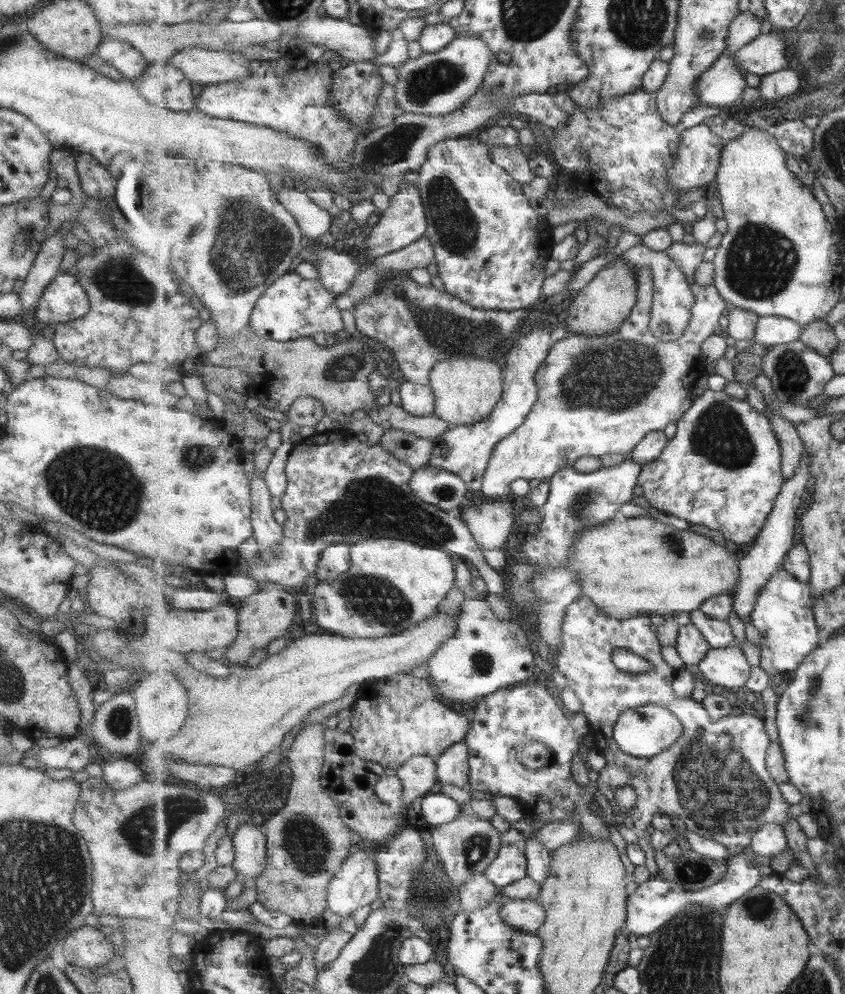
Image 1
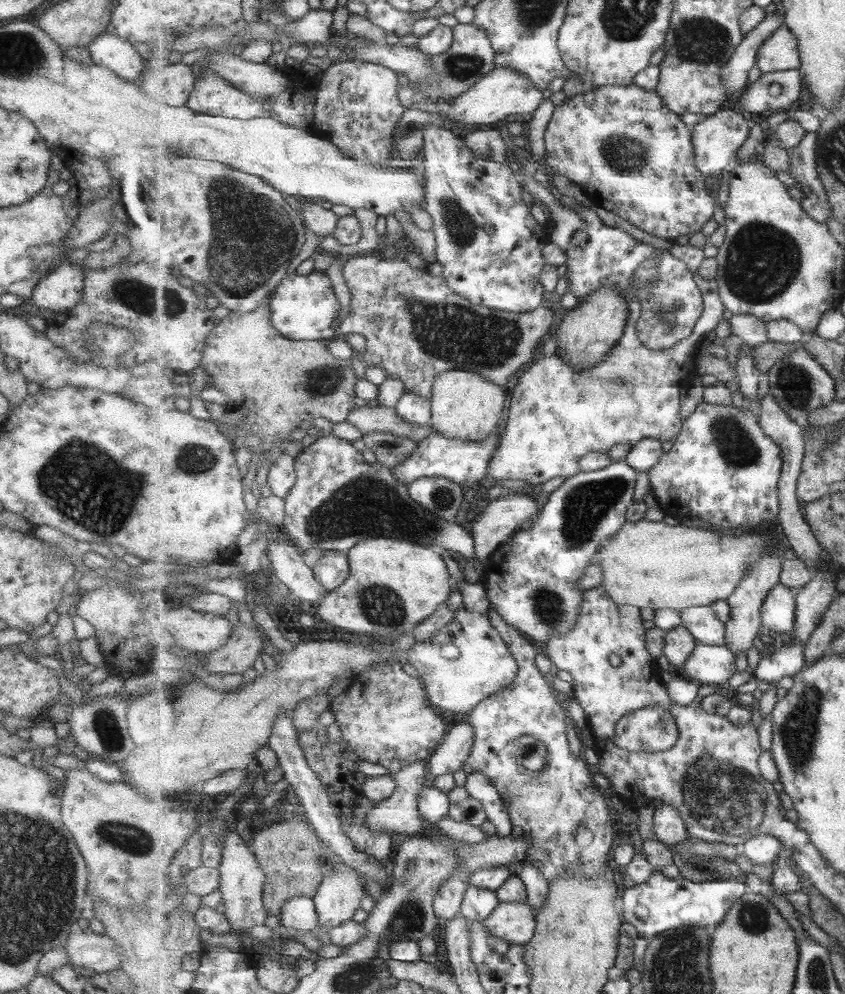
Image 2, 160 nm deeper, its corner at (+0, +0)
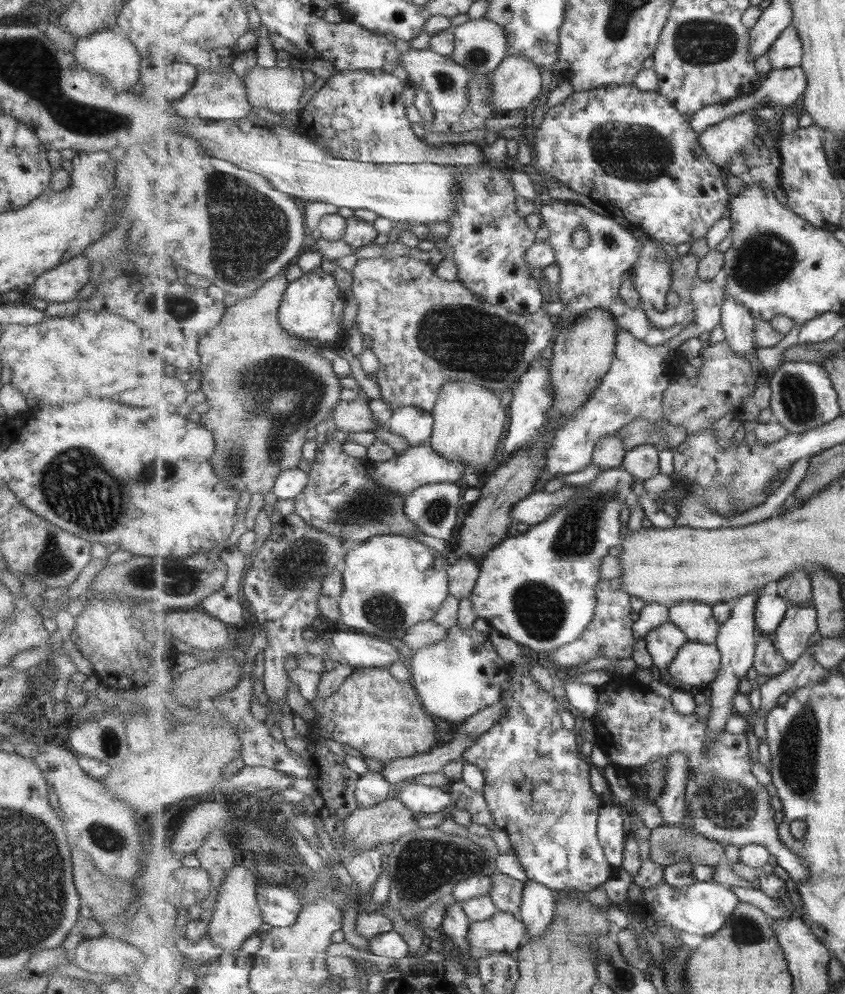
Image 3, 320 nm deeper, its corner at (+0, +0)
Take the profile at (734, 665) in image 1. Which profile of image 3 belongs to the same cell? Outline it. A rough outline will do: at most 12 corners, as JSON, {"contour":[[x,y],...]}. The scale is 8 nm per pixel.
{"contour":[[687,641],[668,673],[700,691],[721,670],[716,644]]}

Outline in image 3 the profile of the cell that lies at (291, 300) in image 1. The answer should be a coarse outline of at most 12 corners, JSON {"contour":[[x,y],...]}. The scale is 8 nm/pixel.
{"contour":[[323,266],[289,283],[278,317],[293,336],[343,341],[345,293]]}

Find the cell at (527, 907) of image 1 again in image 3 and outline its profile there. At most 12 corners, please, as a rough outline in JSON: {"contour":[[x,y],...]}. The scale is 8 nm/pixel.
{"contour":[[497,911],[470,924],[479,955],[515,952],[529,938],[519,916]]}

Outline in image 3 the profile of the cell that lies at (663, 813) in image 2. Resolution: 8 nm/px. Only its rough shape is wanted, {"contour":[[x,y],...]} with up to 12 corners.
{"contour":[[668,756],[666,785],[656,806],[663,824],[679,826],[688,813],[689,757]]}

